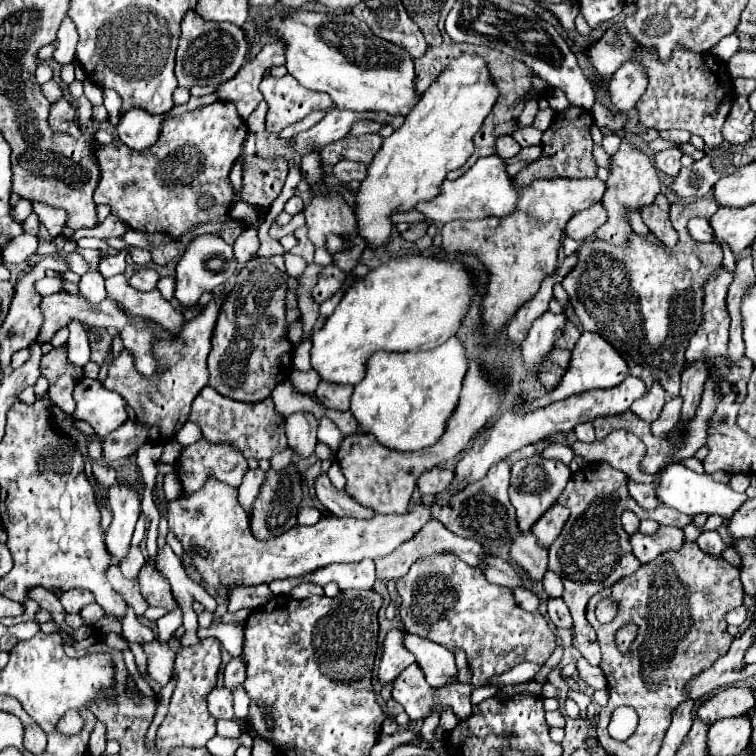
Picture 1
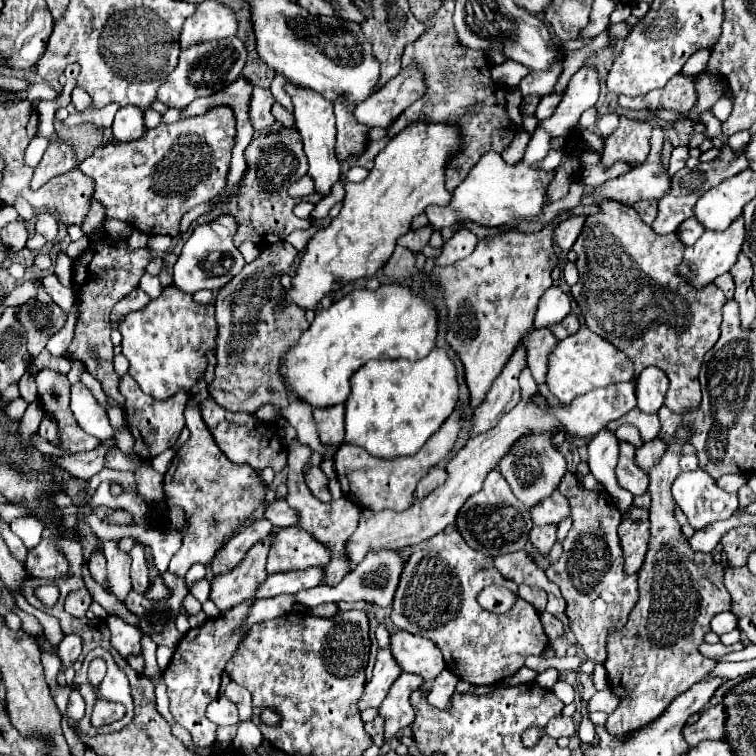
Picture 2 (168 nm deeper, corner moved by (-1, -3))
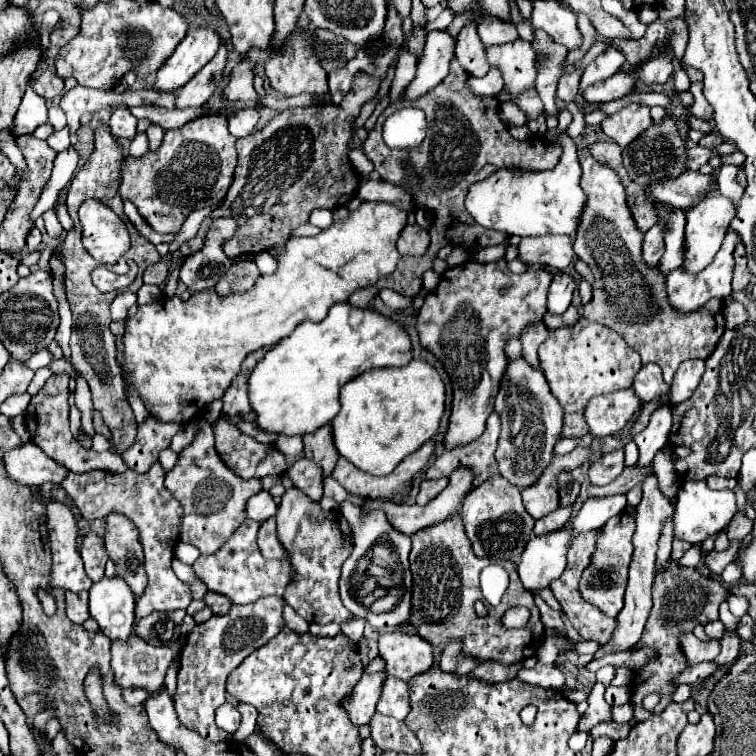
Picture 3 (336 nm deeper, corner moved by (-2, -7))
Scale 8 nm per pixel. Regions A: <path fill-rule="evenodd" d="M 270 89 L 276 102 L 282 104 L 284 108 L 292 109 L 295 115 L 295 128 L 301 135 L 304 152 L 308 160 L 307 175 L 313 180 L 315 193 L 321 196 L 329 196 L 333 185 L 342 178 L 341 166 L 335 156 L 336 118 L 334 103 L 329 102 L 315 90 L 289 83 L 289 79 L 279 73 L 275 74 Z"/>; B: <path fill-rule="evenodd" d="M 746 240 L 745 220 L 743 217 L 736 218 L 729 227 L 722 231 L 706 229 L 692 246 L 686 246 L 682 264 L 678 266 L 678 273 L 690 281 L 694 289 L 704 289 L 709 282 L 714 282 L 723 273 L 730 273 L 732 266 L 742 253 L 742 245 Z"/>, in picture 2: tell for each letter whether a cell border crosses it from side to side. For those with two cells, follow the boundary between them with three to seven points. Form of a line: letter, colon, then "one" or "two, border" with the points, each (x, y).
A: two, border (290, 83), (284, 89), (290, 97), (293, 109)
B: one

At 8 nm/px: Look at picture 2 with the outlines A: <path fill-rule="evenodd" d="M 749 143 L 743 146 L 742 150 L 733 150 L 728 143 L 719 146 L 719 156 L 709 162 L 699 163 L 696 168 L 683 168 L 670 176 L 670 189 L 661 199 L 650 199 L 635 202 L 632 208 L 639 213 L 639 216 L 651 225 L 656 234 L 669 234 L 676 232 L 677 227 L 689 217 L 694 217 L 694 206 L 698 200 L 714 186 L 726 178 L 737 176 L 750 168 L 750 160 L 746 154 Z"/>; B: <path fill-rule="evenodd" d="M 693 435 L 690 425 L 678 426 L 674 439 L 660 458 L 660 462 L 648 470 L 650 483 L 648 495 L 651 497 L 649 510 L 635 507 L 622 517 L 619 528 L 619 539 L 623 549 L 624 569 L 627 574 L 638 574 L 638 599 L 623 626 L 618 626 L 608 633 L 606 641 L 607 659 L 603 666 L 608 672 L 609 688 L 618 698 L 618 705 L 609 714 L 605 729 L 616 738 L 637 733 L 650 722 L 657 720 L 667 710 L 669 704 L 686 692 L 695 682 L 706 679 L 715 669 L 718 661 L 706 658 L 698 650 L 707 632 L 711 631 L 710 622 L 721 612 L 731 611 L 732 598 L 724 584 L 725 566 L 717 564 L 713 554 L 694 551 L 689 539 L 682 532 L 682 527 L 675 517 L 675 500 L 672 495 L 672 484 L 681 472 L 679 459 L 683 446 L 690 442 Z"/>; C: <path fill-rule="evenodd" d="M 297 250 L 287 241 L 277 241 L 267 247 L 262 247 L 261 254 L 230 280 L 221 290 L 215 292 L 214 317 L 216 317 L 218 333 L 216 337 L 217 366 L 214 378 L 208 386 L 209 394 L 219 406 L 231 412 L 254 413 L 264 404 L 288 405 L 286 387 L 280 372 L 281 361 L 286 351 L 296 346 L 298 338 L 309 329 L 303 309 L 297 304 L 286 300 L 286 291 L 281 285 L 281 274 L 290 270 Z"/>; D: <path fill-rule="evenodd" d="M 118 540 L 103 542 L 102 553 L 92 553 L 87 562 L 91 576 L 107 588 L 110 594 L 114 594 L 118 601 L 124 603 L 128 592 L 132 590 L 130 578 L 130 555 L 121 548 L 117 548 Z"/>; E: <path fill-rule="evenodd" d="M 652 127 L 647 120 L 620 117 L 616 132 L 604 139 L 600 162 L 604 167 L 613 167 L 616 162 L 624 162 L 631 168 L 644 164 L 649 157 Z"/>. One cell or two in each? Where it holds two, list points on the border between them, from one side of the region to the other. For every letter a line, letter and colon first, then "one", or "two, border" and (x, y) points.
A: two, border (658, 199), (656, 217), (651, 222), (651, 225)
B: two, border (648, 510), (648, 550), (638, 573)
C: one
D: two, border (102, 552), (105, 558), (107, 573), (105, 580), (107, 587)
E: one

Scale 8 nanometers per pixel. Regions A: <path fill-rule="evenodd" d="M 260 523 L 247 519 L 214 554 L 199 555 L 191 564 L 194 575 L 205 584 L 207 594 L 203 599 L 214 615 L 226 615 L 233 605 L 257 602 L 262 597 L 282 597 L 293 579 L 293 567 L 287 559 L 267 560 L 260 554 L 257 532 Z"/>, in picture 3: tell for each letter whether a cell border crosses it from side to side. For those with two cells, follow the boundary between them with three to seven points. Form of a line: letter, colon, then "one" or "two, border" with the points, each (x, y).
A: two, border (207, 591), (221, 593), (232, 605)

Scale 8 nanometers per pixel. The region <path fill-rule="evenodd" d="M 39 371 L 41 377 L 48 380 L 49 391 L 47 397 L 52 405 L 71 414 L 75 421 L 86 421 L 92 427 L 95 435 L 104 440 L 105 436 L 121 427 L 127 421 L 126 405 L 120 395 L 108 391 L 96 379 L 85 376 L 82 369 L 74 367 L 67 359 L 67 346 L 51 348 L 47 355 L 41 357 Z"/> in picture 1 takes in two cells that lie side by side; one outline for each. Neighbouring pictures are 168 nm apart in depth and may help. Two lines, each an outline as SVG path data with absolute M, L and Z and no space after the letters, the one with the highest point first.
M67 346L51 348L47 355L41 357L39 371L41 377L48 380L47 397L52 405L64 412L74 412L73 387L84 377L84 372L74 367L67 359Z
M88 376L82 377L73 387L73 402L72 419L88 422L101 440L129 419L124 399Z

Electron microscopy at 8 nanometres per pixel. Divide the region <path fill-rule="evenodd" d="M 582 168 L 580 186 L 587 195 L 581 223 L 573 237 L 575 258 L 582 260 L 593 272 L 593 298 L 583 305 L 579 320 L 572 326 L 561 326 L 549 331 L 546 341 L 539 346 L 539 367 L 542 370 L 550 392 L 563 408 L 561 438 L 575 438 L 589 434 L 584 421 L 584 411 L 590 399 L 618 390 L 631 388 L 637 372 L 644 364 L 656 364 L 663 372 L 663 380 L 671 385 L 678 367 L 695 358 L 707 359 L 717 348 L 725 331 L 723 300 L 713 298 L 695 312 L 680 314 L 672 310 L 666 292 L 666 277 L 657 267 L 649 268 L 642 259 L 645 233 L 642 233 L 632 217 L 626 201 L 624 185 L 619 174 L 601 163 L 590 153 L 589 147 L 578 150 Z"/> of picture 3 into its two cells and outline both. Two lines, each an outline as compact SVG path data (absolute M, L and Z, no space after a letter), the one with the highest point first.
M589 147L578 150L578 159L582 168L580 186L587 195L586 205L582 212L581 223L573 237L575 258L582 260L593 272L593 298L583 305L581 316L589 322L596 322L614 330L622 336L627 346L631 346L641 357L642 365L650 362L656 364L663 372L663 380L671 385L678 367L685 361L695 358L707 359L717 348L718 341L725 331L723 300L713 298L695 312L680 314L672 310L666 292L666 277L660 274L657 267L649 268L642 259L642 246L645 233L642 233L632 217L626 201L624 185L619 174L601 163L590 153Z
M581 315L575 325L549 331L546 341L539 346L538 356L539 367L546 377L550 392L563 408L561 438L589 434L584 411L590 399L631 388L637 372L643 366L638 352L627 346L619 333L600 323L589 322Z

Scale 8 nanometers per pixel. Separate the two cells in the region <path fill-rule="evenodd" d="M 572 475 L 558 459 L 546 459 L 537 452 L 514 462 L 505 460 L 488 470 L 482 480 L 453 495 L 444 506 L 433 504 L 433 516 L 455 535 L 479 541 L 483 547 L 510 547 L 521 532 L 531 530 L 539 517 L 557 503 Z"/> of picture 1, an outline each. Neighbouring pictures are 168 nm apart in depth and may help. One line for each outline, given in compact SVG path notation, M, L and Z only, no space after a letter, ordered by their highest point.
M540 453L529 457L518 458L510 462L510 484L508 496L516 509L518 528L529 531L543 513L546 513L554 503L557 503L560 492L568 484L573 472L558 459L546 459Z
M510 461L497 463L479 482L453 495L444 506L432 505L434 519L444 527L466 539L474 539L486 548L510 547L521 535L518 528L516 509L508 496L510 484Z

